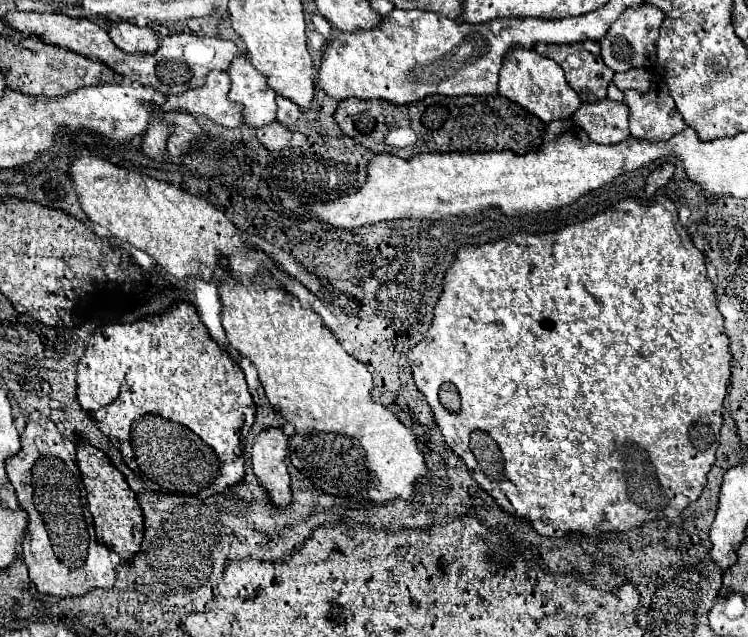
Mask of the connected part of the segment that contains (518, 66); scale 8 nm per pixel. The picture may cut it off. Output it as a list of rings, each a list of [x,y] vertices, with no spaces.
[[[512,49],[506,55],[504,69],[500,71],[500,95],[508,97],[510,101],[522,105],[536,117],[540,117],[544,123],[550,123],[554,119],[570,119],[574,111],[582,105],[580,97],[574,93],[574,89],[568,85],[564,71],[560,65],[556,65],[552,59],[546,59],[538,55],[534,49]]]

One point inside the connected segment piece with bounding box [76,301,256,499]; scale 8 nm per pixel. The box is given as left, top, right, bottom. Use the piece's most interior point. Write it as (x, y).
(168, 365)

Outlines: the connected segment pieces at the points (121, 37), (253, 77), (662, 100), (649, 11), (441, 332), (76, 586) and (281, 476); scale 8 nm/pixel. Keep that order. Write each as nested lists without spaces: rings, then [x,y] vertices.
[[[106,21],[112,43],[126,53],[154,53],[158,39],[150,27],[138,27],[130,21]]]
[[[238,55],[228,73],[232,79],[230,99],[244,105],[244,123],[262,127],[276,121],[276,93],[248,61],[248,55]]]
[[[656,75],[648,93],[626,91],[624,103],[630,109],[630,135],[640,141],[668,141],[686,129],[664,81]]]
[[[648,3],[624,9],[624,13],[612,23],[606,37],[600,41],[602,61],[612,71],[630,71],[634,67],[650,69],[656,63],[656,37],[660,25],[664,23],[664,15],[666,13],[662,9],[656,9],[656,5],[648,5]]]
[[[662,195],[650,205],[644,205],[638,197],[624,199],[612,209],[597,213],[578,225],[566,225],[556,233],[516,233],[494,243],[460,247],[444,275],[442,293],[434,307],[434,321],[428,335],[410,349],[408,359],[414,383],[430,403],[436,425],[446,443],[474,473],[472,477],[478,485],[488,491],[504,511],[528,517],[540,535],[564,537],[566,533],[598,535],[602,531],[624,531],[642,521],[662,517],[672,519],[690,501],[700,497],[706,485],[706,475],[716,459],[714,453],[722,427],[732,353],[714,287],[706,279],[704,253],[696,249],[690,235],[680,225],[674,201]]]
[[[32,411],[20,443],[20,453],[6,461],[6,473],[16,489],[18,503],[28,513],[22,559],[30,571],[32,583],[40,593],[56,597],[84,595],[94,587],[114,587],[116,571],[110,561],[108,547],[98,541],[86,503],[86,489],[82,485],[80,471],[66,449],[64,437],[50,419],[40,411]]]
[[[266,427],[252,441],[252,469],[274,505],[290,503],[290,475],[286,469],[288,435],[282,427]]]

